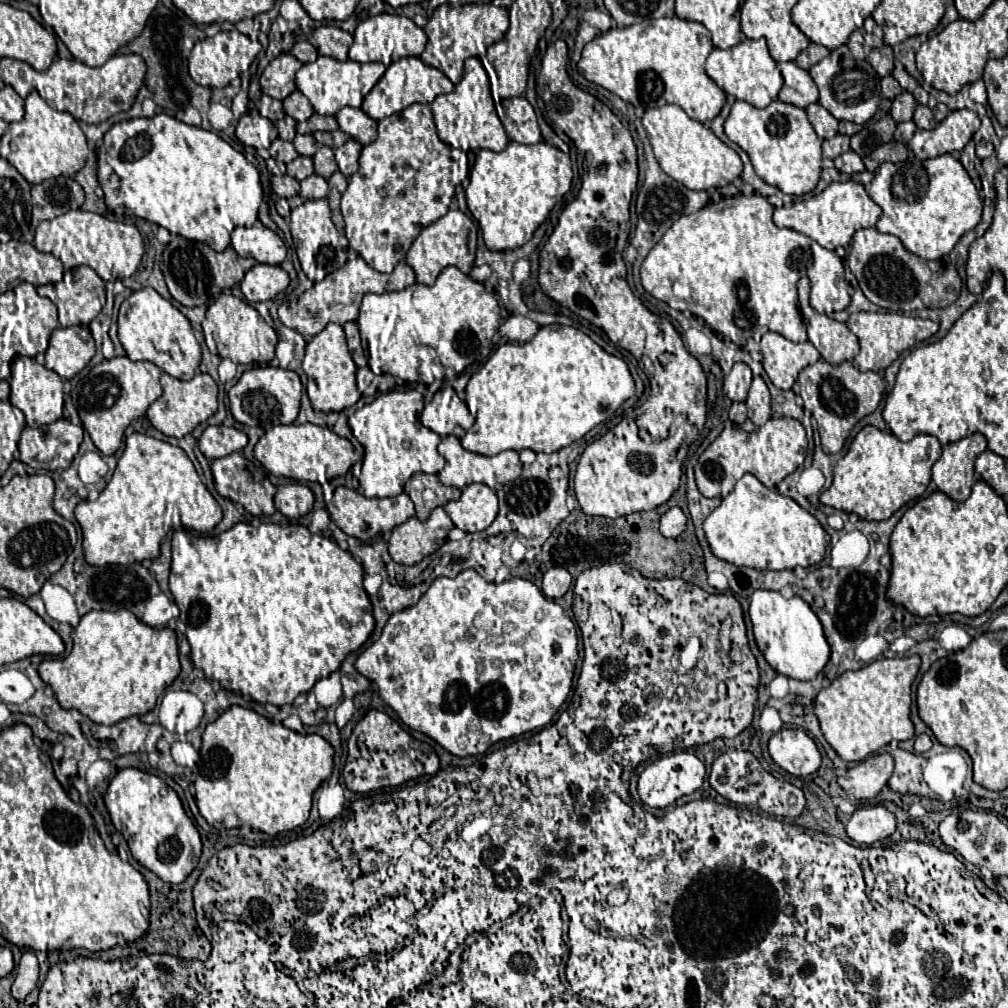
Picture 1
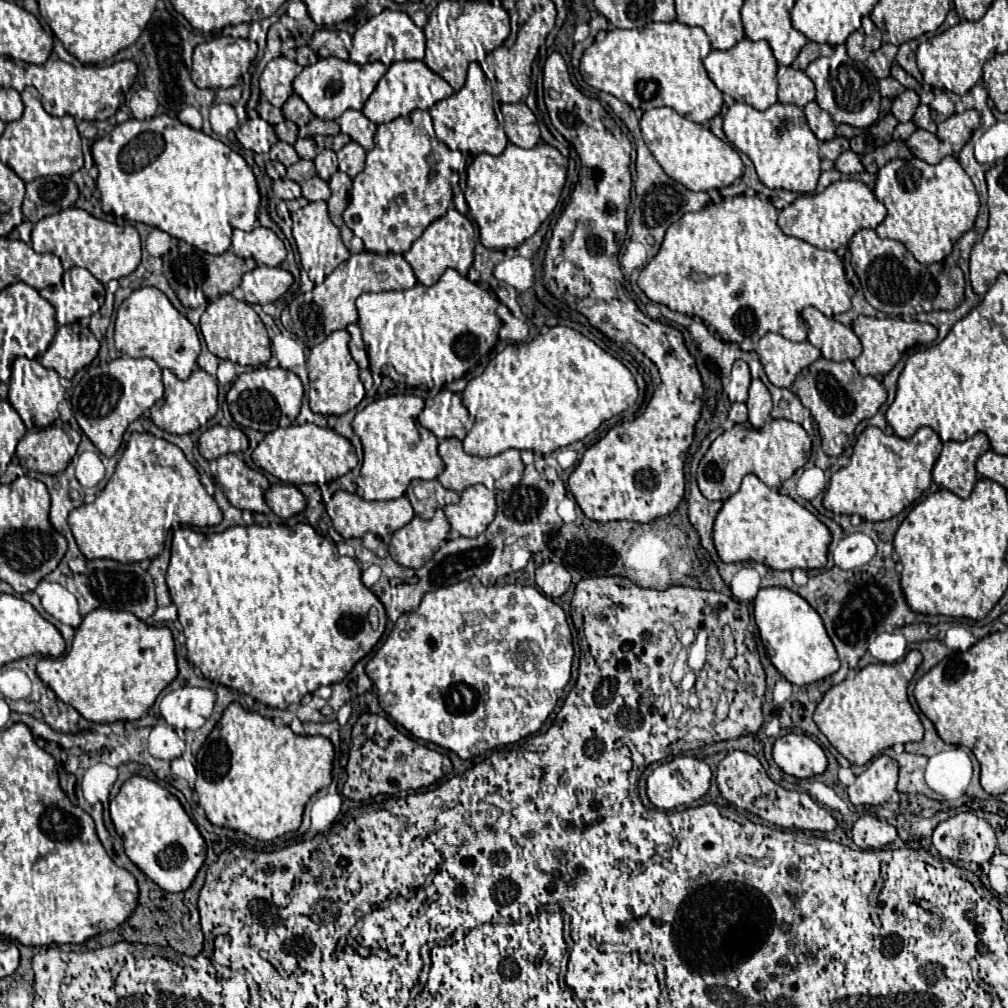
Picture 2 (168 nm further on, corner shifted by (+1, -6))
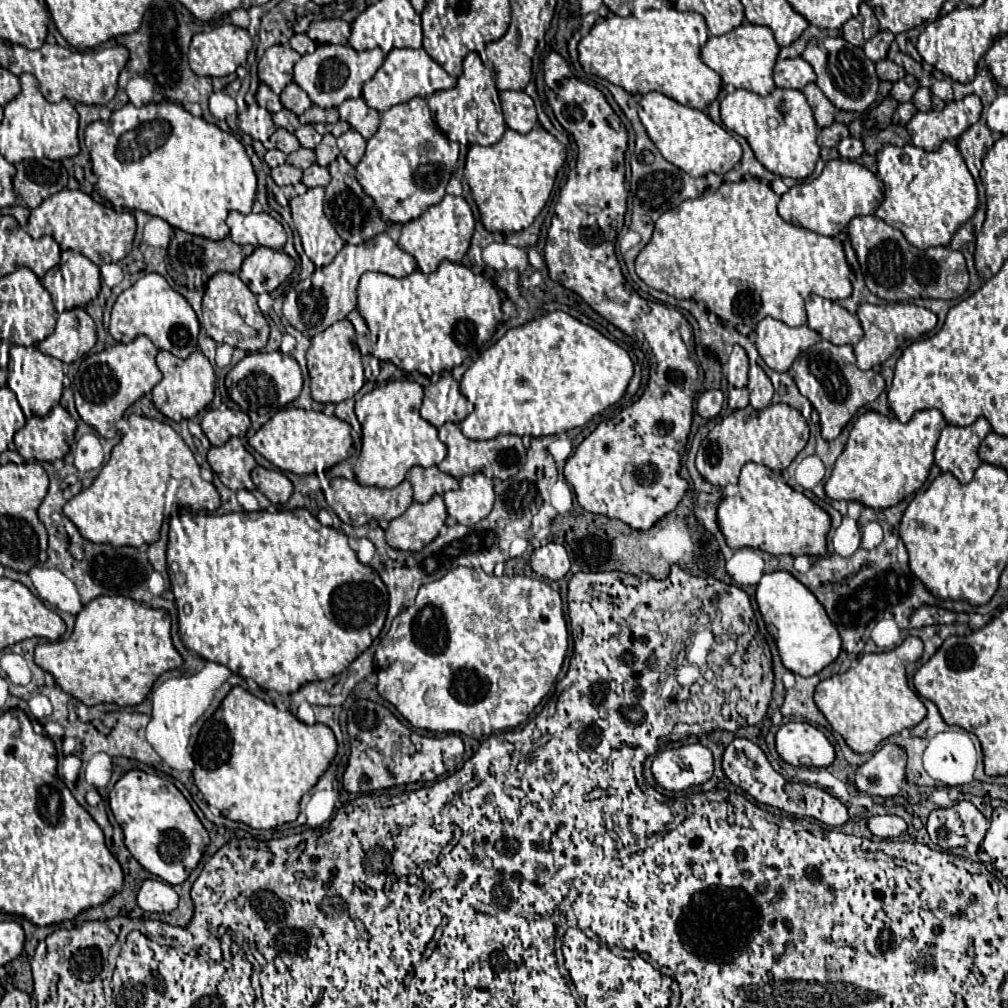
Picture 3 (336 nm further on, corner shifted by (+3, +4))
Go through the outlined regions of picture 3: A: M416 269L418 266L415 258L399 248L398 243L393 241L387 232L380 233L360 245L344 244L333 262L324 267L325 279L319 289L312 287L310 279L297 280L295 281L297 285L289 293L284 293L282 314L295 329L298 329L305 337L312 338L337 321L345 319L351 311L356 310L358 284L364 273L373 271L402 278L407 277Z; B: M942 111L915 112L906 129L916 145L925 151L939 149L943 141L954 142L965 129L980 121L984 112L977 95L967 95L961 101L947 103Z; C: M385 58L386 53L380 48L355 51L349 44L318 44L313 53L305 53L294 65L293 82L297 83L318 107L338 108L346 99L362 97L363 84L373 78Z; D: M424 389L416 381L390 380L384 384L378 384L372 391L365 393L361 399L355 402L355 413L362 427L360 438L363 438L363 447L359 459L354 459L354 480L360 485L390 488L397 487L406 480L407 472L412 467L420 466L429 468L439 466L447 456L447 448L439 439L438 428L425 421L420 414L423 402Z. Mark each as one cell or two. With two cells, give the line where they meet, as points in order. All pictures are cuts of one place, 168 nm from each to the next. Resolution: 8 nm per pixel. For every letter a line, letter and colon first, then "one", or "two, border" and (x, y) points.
A: one
B: one
C: one
D: one

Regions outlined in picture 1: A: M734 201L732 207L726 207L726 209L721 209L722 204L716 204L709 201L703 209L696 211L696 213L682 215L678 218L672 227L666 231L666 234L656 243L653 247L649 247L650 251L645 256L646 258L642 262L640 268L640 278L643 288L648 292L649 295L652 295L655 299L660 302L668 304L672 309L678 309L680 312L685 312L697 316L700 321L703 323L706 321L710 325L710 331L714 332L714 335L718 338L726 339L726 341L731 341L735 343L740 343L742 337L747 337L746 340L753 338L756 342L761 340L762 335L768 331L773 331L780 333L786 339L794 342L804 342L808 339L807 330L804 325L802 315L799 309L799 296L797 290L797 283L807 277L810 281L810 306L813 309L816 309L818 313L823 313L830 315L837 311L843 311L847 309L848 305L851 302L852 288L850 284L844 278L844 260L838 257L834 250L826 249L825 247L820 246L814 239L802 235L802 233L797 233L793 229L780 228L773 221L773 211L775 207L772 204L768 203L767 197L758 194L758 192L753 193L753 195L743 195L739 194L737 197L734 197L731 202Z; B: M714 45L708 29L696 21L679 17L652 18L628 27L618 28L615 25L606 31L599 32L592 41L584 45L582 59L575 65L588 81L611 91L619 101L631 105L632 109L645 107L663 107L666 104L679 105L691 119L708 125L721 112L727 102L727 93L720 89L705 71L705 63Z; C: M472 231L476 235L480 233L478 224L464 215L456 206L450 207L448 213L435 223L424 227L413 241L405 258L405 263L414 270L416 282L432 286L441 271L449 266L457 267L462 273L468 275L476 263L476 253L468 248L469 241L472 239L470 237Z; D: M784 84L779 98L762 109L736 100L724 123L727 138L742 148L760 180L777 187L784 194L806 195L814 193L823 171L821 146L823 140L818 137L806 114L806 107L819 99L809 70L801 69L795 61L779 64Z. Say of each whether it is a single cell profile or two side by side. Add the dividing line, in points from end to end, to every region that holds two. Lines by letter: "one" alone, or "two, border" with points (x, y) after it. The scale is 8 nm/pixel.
A: one
B: one
C: one
D: two, border (779, 97), (785, 102), (805, 109)

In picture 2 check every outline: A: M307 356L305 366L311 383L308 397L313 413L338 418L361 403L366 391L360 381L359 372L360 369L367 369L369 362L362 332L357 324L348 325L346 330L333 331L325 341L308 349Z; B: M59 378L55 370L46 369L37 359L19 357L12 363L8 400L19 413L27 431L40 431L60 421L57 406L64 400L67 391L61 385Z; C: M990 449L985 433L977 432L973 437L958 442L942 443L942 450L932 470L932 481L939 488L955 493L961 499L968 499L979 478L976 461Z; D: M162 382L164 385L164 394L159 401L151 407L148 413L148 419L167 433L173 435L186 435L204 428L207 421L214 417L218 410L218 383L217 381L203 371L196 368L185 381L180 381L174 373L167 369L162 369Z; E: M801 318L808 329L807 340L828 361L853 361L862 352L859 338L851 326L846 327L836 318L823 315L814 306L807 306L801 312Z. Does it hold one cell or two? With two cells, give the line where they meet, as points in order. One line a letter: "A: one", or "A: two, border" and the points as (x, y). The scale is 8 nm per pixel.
A: two, border (346, 329), (349, 336), (347, 348), (350, 356), (360, 368)
B: one
C: one
D: one
E: one

